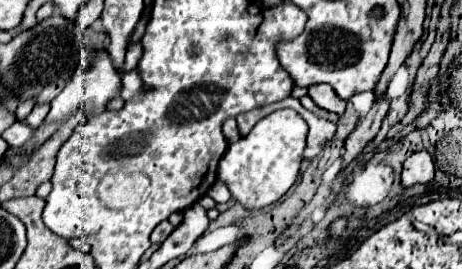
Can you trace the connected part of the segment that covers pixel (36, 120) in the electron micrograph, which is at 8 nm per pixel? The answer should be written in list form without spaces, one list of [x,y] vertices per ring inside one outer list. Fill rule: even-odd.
[[[49,104],[35,105],[32,112],[26,118],[26,123],[33,128],[38,128],[49,112]]]

